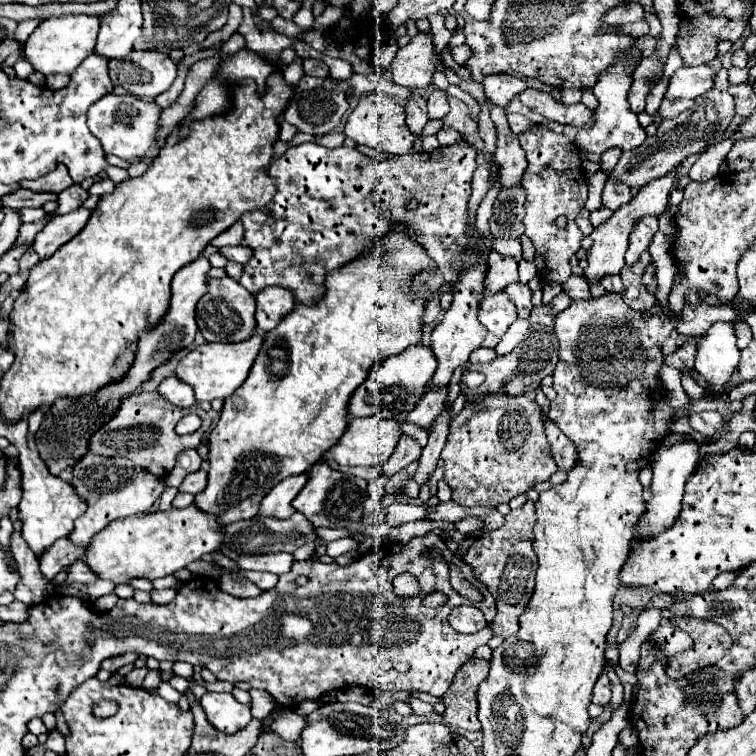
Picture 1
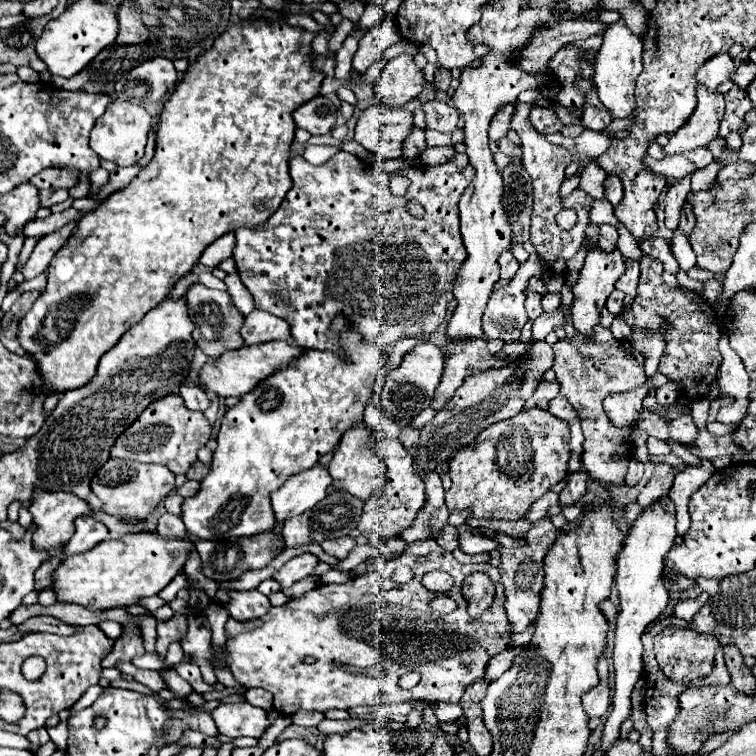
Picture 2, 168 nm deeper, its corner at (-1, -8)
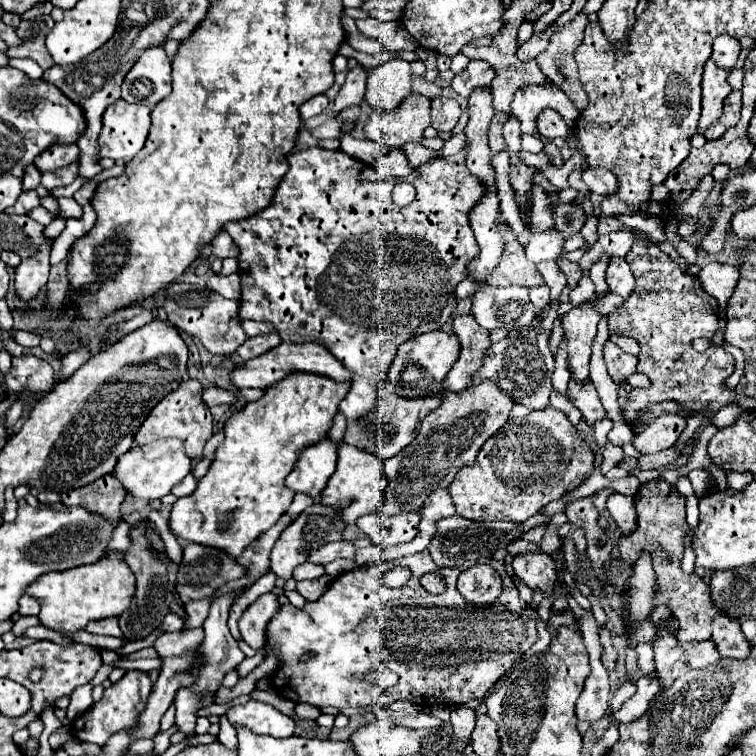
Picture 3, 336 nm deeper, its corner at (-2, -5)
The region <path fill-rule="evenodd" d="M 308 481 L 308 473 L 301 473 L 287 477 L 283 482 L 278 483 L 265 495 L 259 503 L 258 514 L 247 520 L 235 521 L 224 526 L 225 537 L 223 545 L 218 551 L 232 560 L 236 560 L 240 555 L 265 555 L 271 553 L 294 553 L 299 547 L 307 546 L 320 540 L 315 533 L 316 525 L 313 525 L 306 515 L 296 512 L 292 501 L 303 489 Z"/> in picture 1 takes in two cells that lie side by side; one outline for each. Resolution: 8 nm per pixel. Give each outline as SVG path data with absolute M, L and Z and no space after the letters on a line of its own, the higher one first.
M308 473L287 477L265 495L259 503L258 514L274 519L285 520L296 513L292 501L308 481Z
M296 512L285 520L257 514L251 519L226 524L223 545L219 547L218 551L232 560L238 559L240 555L265 555L282 552L293 554L295 550L299 550L299 547L320 540L315 533L315 527L316 525L313 525L306 515L300 512Z

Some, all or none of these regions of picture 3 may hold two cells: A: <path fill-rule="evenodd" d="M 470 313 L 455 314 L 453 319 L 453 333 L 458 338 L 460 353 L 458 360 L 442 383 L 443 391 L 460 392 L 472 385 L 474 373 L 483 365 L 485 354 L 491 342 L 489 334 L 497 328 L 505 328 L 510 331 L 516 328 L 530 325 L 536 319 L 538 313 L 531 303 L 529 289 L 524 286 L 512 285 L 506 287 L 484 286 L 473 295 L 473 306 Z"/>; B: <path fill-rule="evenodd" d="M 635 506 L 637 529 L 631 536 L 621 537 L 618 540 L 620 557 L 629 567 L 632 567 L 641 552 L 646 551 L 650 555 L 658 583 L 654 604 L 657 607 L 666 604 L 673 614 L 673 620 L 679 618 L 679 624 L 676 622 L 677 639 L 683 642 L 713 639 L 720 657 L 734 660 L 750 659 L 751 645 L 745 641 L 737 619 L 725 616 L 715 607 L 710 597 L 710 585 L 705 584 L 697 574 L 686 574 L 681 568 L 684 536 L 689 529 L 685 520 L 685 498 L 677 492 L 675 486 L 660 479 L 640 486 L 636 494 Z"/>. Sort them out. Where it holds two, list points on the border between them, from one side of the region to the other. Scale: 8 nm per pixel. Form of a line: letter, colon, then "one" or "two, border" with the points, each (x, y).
A: two, border (470, 312), (476, 322), (489, 332)
B: one

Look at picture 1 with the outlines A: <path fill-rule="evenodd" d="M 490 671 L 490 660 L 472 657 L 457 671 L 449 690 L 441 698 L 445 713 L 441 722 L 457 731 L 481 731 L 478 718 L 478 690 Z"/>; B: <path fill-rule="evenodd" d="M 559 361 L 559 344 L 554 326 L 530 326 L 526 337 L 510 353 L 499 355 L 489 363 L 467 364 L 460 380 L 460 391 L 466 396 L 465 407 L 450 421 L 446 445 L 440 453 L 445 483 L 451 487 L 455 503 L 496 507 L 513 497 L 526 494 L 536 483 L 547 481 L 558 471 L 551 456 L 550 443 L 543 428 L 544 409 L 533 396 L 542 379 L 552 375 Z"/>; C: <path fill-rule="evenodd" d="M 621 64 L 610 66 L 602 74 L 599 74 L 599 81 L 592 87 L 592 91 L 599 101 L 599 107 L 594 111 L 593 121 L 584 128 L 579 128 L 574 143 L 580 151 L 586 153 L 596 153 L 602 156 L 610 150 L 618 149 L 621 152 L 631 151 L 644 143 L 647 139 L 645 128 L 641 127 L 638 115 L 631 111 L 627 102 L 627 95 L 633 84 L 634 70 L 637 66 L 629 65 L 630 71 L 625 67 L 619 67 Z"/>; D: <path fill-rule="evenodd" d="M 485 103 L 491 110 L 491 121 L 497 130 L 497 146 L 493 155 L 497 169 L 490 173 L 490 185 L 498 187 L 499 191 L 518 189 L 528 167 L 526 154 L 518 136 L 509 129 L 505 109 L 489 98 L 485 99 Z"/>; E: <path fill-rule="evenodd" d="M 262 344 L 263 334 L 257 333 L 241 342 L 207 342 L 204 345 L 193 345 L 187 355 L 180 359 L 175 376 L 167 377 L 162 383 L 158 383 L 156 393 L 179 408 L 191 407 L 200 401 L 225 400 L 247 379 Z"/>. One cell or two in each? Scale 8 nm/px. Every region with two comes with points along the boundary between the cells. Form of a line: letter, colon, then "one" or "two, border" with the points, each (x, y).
A: one
B: two, border (528, 394), (484, 392), (478, 393), (470, 401), (466, 402)
C: one
D: one
E: two, border (173, 377), (185, 382), (191, 388), (196, 401)

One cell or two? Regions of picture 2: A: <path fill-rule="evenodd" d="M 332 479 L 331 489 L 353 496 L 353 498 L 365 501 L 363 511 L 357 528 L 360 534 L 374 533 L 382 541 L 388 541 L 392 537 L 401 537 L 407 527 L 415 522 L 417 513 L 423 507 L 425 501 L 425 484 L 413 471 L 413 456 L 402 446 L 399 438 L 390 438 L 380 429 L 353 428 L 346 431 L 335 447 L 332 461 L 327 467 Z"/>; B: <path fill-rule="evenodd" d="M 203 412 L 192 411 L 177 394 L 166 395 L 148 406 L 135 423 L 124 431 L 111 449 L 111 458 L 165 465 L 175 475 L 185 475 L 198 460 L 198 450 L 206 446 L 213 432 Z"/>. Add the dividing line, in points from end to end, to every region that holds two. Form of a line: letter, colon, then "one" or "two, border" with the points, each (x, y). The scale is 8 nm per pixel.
A: two, border (366, 429), (370, 432), (368, 445), (386, 463), (388, 479), (380, 492), (365, 501)
B: one

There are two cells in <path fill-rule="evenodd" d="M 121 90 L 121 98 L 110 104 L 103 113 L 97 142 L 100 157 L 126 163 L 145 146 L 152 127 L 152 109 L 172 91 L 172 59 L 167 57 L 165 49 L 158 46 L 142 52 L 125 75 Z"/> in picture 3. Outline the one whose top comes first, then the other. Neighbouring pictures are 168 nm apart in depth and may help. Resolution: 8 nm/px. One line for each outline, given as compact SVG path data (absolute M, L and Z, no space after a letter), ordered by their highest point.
M161 46L142 52L121 85L121 98L153 109L172 91L172 59Z
M116 100L105 109L102 128L97 137L98 152L102 158L123 160L133 159L144 148L148 139L152 109L142 104L130 104Z

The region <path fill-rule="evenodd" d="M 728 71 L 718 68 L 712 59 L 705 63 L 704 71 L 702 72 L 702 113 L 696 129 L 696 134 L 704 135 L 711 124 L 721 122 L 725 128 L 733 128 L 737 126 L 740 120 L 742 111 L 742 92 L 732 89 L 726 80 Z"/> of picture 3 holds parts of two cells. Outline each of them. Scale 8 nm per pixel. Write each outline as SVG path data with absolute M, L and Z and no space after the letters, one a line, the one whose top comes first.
M712 59L705 63L702 72L702 113L696 134L704 135L711 124L720 122L725 98L731 93L726 80L728 71L718 68Z
M732 89L731 93L725 98L720 122L725 128L737 126L742 111L742 92Z

